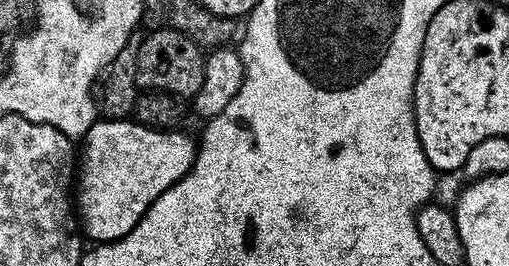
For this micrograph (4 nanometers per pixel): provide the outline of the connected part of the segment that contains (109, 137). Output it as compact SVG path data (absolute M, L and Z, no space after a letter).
M99 118L89 129L88 133L80 143L80 166L76 171L76 215L80 220L81 230L84 232L87 240L95 239L95 244L112 243L115 239L122 239L131 229L140 221L147 209L156 201L156 197L160 197L160 193L164 193L172 185L176 185L176 181L180 181L180 177L184 177L188 173L188 169L194 164L194 153L196 150L195 140L189 139L182 132L182 129L159 129L157 127L146 127L144 124L135 121L133 118L125 119L107 119Z

